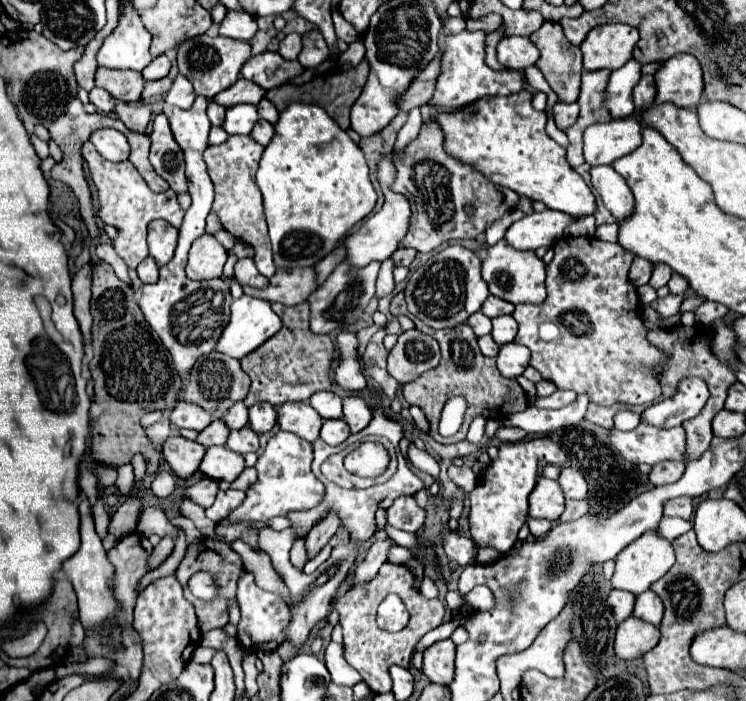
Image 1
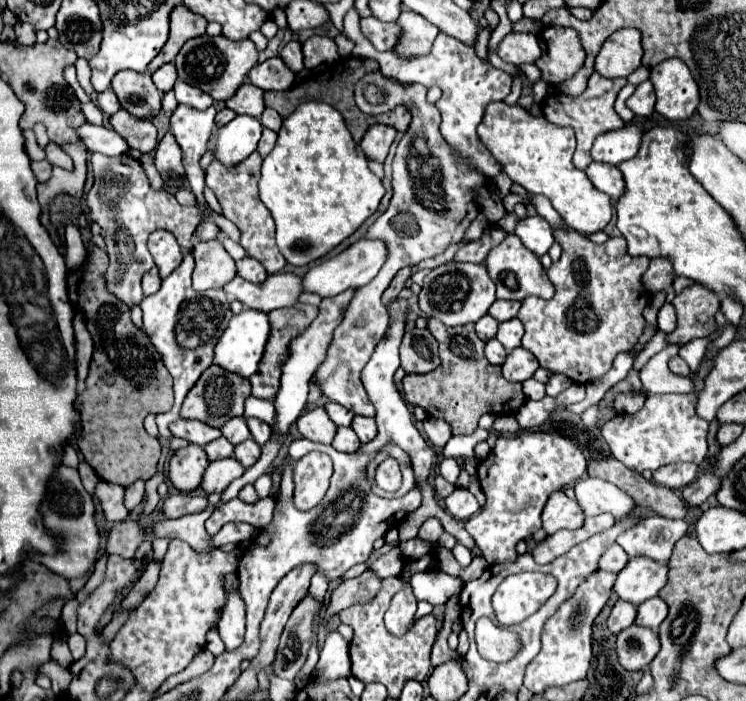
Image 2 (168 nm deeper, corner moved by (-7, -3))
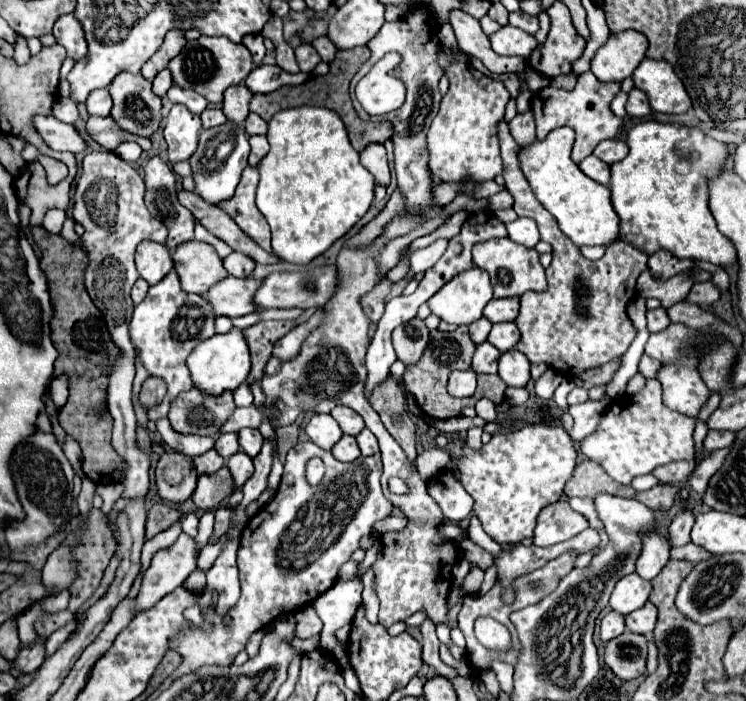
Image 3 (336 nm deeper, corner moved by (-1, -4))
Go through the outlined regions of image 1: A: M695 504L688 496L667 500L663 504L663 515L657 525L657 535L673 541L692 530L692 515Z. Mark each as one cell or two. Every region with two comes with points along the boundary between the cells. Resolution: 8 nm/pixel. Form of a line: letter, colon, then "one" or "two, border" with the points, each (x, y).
A: two, border (663, 515), (678, 516), (690, 520)

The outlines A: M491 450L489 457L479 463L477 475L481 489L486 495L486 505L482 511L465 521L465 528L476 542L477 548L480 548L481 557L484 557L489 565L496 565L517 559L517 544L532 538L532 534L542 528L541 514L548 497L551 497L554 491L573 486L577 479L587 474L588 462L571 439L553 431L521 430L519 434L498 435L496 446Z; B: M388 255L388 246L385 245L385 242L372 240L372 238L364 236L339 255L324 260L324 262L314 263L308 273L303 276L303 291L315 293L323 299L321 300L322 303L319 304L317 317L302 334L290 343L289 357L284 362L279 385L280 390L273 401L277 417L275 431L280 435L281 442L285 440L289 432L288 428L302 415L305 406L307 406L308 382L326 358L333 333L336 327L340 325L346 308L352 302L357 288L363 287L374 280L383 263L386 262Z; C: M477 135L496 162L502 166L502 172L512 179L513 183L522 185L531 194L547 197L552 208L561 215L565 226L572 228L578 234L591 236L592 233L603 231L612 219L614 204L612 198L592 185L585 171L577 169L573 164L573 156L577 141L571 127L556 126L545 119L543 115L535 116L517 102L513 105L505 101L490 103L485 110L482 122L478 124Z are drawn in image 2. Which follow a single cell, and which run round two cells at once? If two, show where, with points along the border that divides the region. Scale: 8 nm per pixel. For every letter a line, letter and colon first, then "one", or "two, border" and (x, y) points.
A: one
B: two, border (356, 288), (350, 287), (333, 296), (323, 298)
C: one

